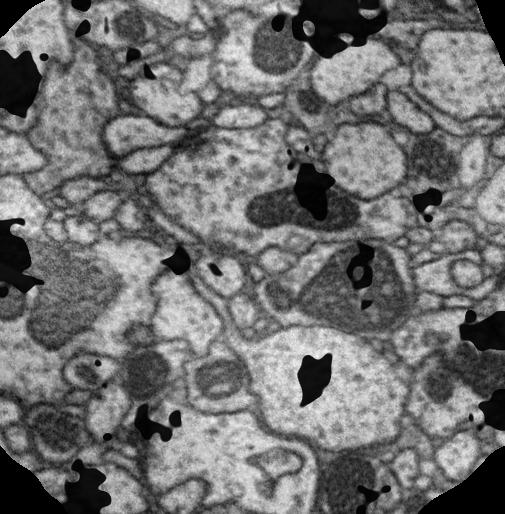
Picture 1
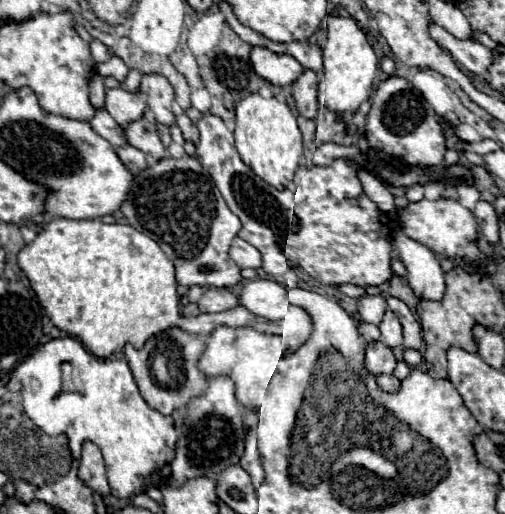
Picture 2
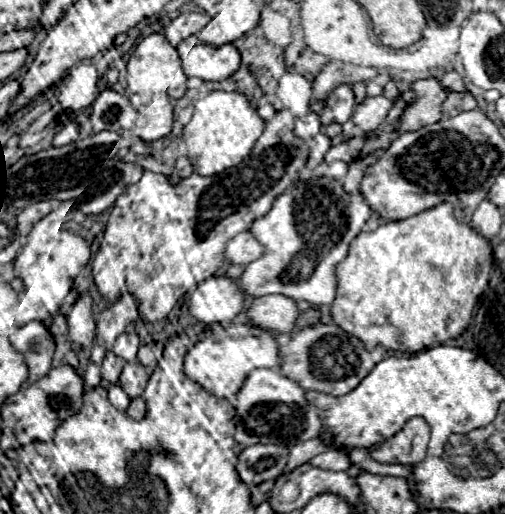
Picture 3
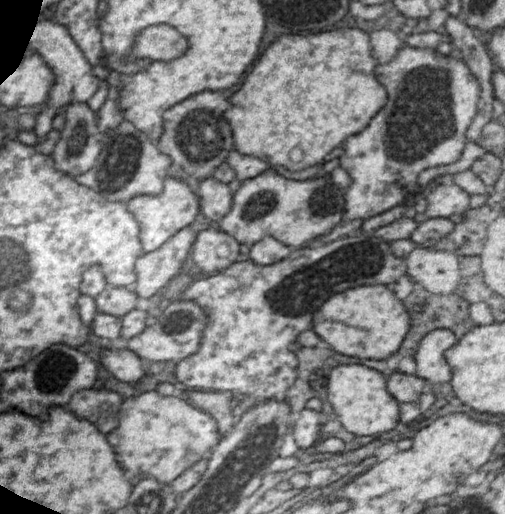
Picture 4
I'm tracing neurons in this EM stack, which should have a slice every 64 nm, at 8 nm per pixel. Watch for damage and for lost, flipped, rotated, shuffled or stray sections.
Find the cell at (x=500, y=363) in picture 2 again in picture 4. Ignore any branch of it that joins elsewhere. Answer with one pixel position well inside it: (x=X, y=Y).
(x=102, y=408)

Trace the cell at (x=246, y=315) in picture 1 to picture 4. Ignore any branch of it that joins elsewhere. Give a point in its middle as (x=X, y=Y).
(x=215, y=200)

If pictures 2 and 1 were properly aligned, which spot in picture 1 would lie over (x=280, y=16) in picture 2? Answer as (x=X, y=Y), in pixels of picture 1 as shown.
(x=443, y=85)

